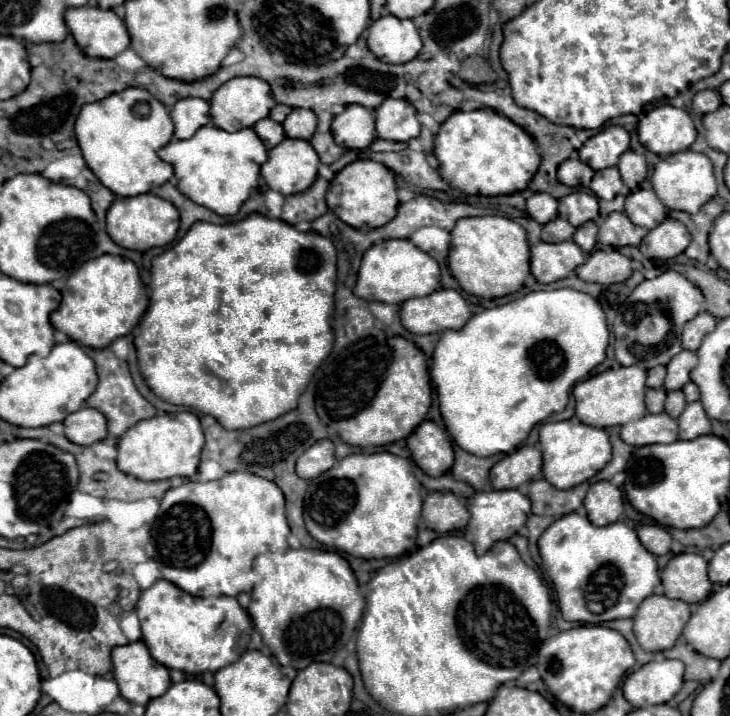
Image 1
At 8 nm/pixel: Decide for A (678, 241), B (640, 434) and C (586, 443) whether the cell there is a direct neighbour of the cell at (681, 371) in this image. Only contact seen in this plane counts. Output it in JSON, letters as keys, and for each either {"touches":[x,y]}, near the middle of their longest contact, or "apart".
{"A":"apart","B":"apart","C":"apart"}

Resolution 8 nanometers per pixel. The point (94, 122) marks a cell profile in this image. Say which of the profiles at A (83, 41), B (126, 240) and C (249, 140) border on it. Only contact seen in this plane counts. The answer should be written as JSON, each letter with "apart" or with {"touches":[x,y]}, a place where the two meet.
{"A":"apart","B":{"touches":[132,196]},"C":{"touches":[165,160]}}

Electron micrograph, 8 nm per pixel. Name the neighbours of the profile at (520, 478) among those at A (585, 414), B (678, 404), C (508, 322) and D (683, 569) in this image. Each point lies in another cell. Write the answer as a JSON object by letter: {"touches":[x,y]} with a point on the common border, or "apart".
{"A":"apart","B":"apart","C":{"touches":[513,450]},"D":"apart"}

